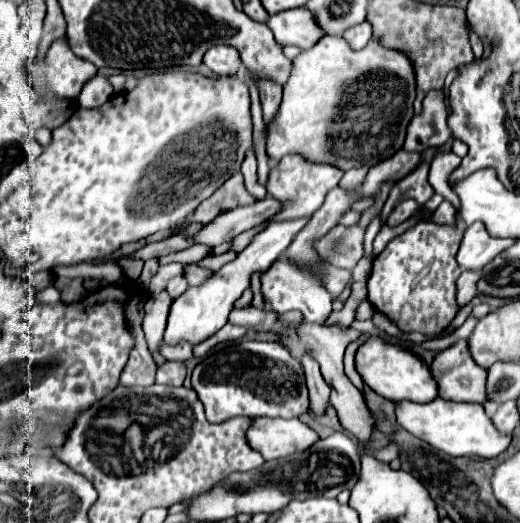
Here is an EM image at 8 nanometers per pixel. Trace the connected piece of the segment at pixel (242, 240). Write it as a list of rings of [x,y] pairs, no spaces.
[[[256,227],[256,229],[250,229],[250,231],[246,231],[246,233],[242,233],[242,235],[238,235],[236,239],[234,239],[234,245],[232,245],[232,249],[234,251],[242,251],[250,241],[252,241],[252,237],[256,235],[256,231],[260,231],[262,227]]]

